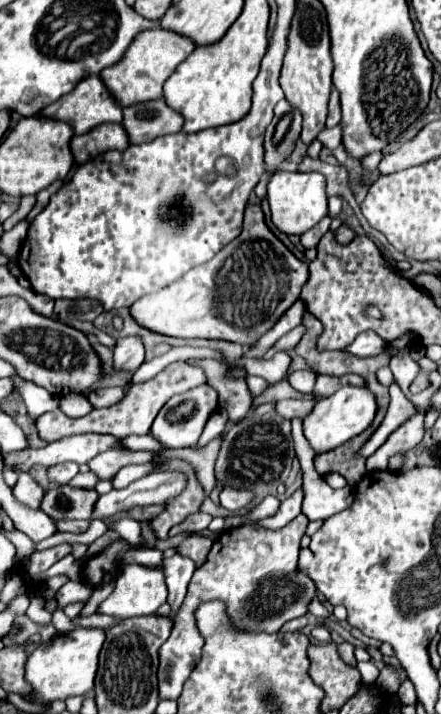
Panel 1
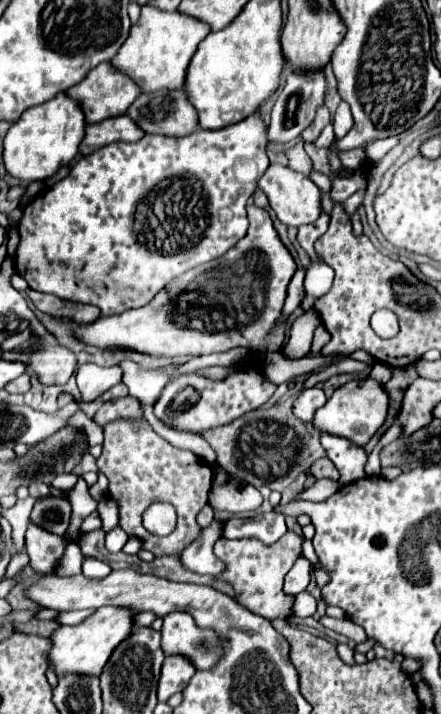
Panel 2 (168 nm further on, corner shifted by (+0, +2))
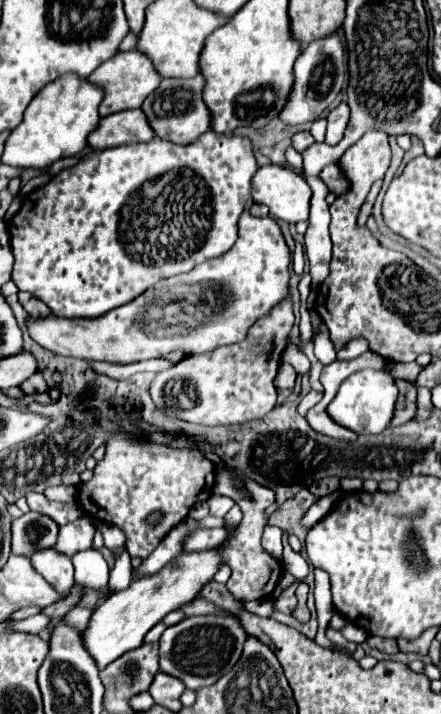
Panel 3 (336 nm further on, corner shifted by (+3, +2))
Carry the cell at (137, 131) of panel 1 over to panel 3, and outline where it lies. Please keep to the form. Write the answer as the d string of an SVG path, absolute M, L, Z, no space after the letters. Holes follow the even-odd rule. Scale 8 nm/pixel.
M200 75L192 79L162 79L162 83L146 97L142 103L142 111L160 139L168 139L172 143L192 143L202 133L210 129L210 113L202 101L204 79Z

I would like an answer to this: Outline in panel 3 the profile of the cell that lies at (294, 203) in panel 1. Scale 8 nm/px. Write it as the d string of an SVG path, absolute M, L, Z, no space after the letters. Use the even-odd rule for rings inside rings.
M262 165L252 179L252 199L268 205L270 215L288 223L308 219L310 197L304 177L280 165Z

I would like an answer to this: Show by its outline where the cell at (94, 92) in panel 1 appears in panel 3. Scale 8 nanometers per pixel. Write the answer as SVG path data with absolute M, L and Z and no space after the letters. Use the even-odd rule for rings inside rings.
M134 49L134 51L126 51L126 53L116 53L112 59L104 61L88 77L88 81L102 89L104 99L100 103L100 117L106 117L106 115L112 115L112 113L118 113L118 111L140 107L142 101L158 87L160 77L156 75L156 69L152 67L150 59Z

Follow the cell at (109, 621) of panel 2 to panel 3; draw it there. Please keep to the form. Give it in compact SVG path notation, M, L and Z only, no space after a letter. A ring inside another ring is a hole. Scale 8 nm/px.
M216 549L204 551L204 553L184 553L176 559L172 559L156 575L132 581L128 589L108 597L98 609L94 609L88 625L82 631L82 641L84 641L86 651L96 661L98 669L104 669L106 665L116 661L126 651L140 647L144 641L144 635L166 613L176 611L180 605L192 601L192 597L196 597L200 593L202 585L214 577L220 563L222 561L220 561Z

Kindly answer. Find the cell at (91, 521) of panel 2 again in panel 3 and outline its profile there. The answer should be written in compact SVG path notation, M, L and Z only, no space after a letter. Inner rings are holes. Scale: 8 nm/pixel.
M82 513L76 521L60 527L56 549L60 549L60 553L74 555L76 551L90 549L92 539L94 539L94 521L86 513Z

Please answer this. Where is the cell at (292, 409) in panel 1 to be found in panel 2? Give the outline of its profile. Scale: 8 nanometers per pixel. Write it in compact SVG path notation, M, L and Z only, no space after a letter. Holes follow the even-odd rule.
M319 387L305 389L305 391L299 395L299 399L293 403L293 413L295 413L301 421L311 423L315 411L317 411L325 401L327 401L327 397L325 397L323 389L319 389Z

